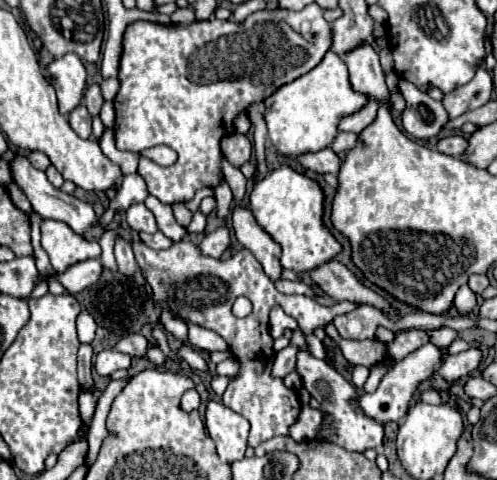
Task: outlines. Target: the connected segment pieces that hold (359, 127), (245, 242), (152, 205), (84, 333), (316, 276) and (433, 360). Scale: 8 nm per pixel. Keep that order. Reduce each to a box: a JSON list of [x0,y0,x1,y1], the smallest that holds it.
[[341,100,379,132],[231,206,283,282],[145,196,187,242],[77,310,97,344],[311,260,399,316],[361,342,447,424]]

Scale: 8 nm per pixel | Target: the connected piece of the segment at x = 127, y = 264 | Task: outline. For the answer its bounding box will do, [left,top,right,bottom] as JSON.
[115,240,137,276]

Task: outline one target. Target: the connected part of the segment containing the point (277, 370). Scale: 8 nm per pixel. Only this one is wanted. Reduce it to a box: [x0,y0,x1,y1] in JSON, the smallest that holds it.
[273,346,297,376]

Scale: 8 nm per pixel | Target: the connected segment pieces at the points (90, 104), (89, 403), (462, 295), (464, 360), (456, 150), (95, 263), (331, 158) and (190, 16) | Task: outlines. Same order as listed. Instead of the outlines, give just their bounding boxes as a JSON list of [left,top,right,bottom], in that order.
[[85,84,103,116],[79,388,101,422],[453,286,475,314],[437,346,481,382],[437,134,467,156],[55,260,103,294],[297,148,341,174],[171,6,195,24]]

